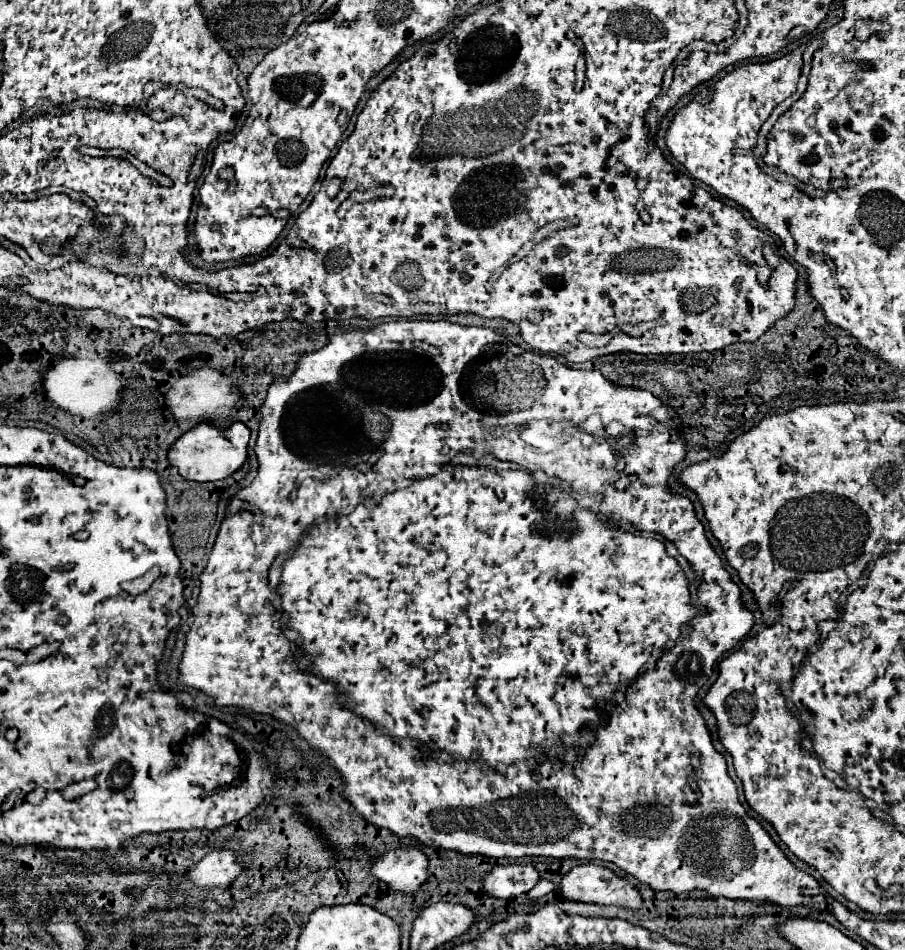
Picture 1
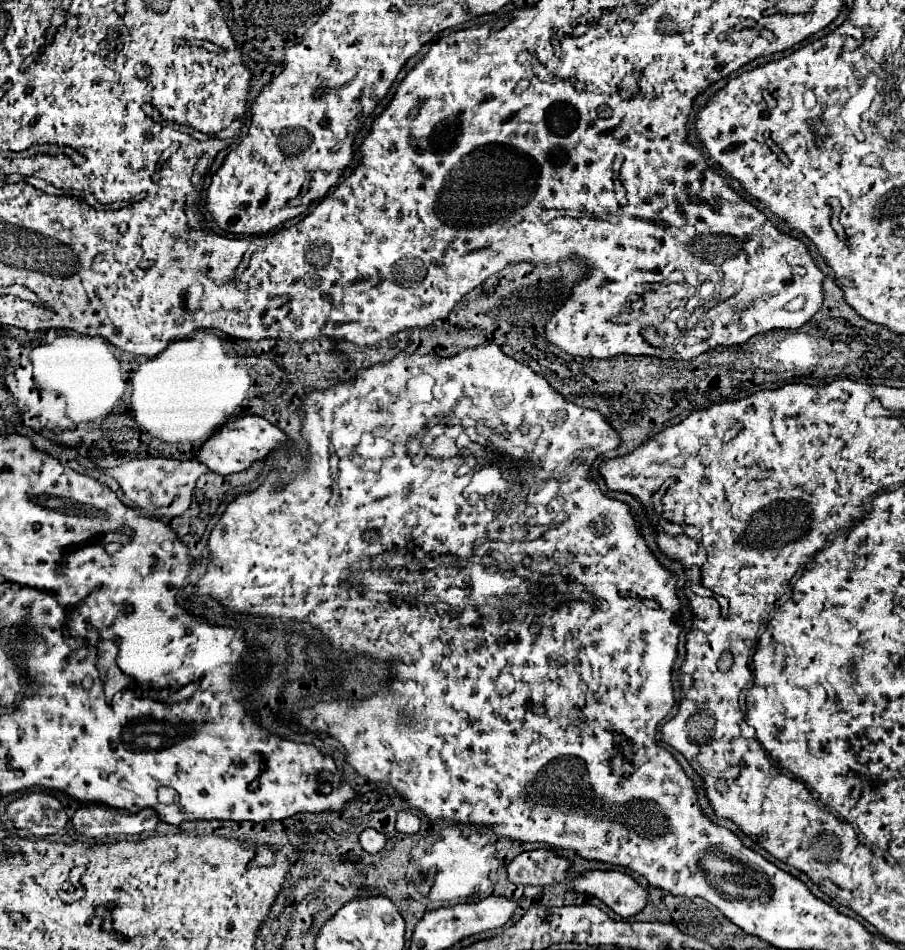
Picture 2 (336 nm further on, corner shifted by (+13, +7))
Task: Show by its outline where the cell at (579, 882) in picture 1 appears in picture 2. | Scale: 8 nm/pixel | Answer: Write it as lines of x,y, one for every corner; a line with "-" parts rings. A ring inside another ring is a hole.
591,870
573,882
577,892
603,900
621,918
631,918
647,906
649,892
629,874
617,870

